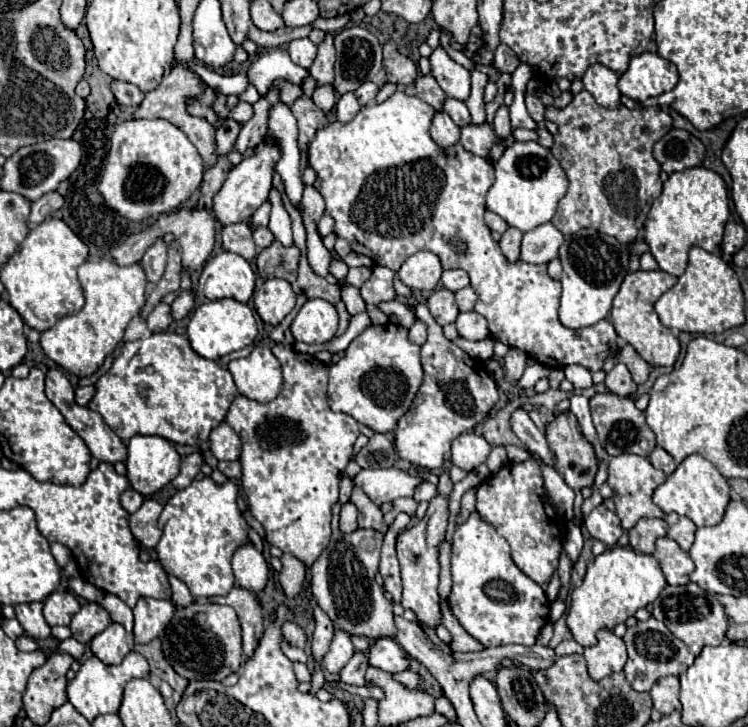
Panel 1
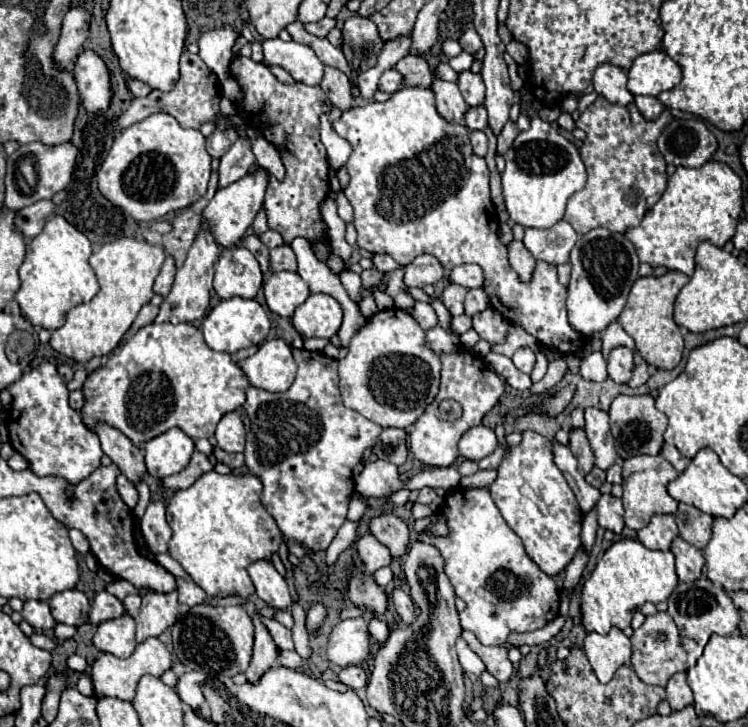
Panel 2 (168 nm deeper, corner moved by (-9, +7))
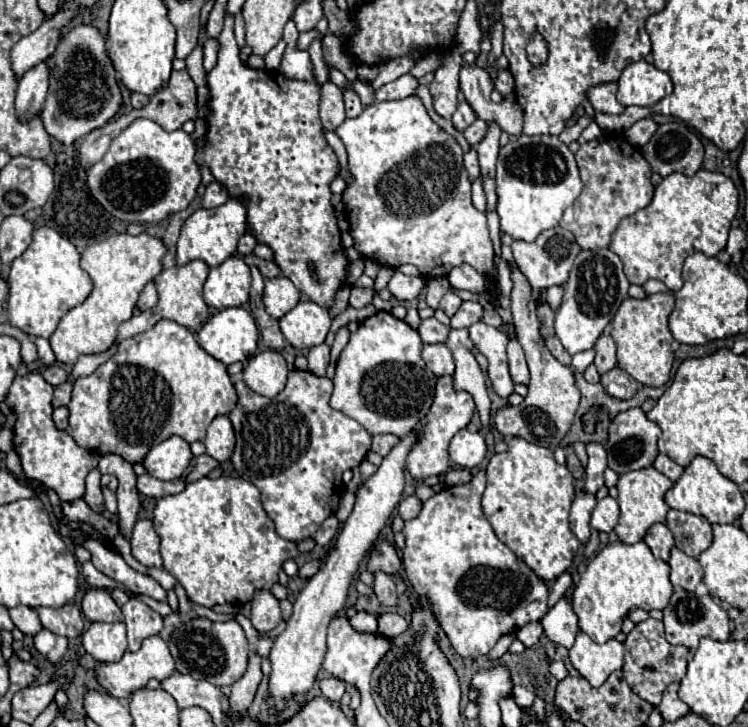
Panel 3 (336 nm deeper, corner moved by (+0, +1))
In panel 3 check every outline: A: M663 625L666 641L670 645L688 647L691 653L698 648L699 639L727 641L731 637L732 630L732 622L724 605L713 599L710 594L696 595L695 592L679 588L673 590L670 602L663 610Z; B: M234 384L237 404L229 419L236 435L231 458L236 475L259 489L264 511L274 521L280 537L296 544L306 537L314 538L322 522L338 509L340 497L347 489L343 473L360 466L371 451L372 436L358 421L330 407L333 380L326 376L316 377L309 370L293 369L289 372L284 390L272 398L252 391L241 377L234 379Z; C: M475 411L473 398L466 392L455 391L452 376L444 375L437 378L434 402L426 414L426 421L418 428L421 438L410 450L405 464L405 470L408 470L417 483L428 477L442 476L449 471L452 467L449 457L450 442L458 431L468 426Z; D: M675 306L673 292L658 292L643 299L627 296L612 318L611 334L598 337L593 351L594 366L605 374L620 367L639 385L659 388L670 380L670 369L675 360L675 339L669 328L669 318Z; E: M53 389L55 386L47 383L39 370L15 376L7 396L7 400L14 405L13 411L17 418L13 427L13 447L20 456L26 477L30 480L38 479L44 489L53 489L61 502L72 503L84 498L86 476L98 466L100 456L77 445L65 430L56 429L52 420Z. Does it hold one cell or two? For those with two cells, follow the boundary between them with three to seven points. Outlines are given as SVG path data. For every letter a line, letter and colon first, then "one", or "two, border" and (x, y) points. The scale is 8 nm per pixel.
A: one
B: one
C: one
D: two, border (611, 334), (616, 347), (615, 358), (617, 366)
E: one

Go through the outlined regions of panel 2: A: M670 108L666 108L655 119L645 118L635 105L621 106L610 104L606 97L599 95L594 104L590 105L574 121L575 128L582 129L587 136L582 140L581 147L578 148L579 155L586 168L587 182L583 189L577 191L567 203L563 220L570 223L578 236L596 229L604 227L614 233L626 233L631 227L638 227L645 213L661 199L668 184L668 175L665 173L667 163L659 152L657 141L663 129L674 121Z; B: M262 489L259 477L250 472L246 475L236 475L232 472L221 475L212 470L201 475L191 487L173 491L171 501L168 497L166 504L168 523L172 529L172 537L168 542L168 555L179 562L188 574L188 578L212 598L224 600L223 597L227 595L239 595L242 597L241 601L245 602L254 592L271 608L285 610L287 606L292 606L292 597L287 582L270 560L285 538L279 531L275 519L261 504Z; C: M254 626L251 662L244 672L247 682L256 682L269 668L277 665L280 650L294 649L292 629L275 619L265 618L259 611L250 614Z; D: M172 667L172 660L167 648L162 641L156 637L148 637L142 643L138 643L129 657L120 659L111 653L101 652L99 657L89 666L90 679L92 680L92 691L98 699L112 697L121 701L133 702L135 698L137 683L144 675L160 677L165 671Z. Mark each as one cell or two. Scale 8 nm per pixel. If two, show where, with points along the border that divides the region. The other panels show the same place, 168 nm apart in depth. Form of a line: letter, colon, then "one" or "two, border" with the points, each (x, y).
A: one
B: two, border (269, 559), (259, 558), (247, 566), (247, 574), (254, 591)
C: two, border (262, 617), (261, 621), (270, 632), (270, 636), (279, 650)
D: one

